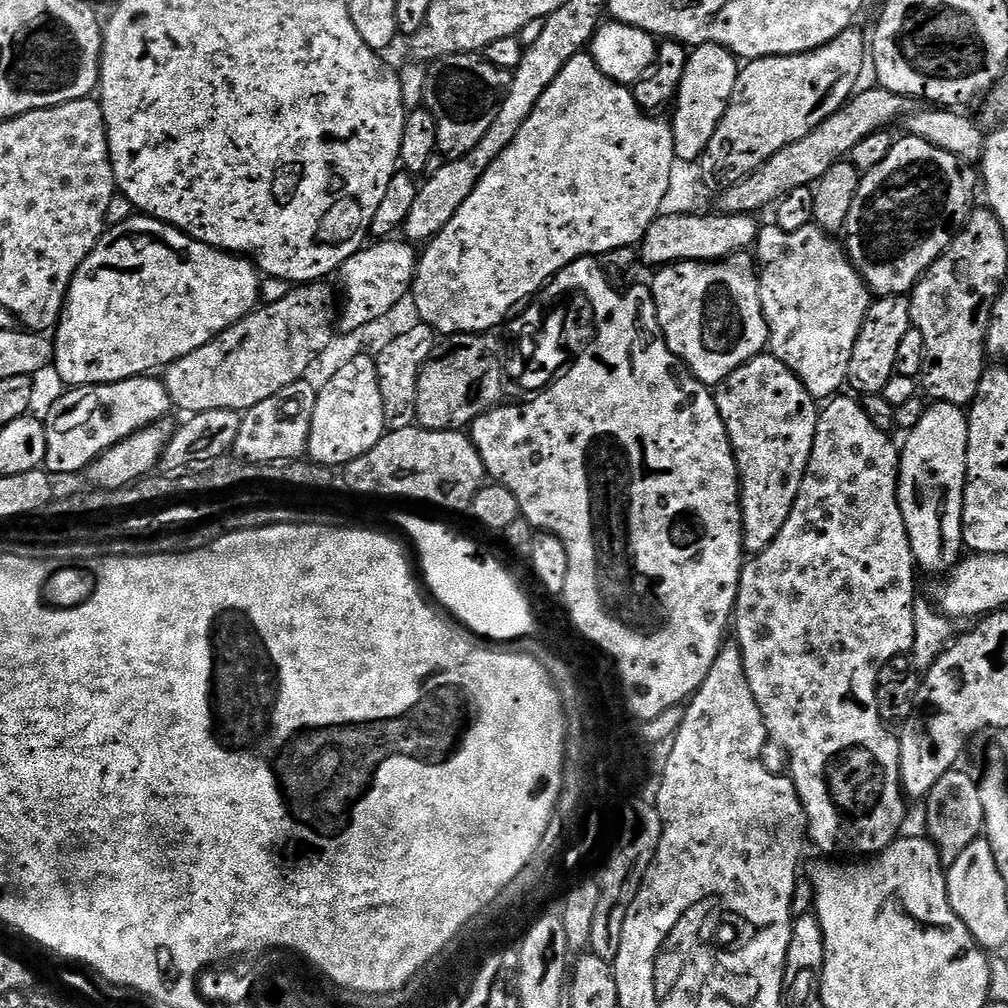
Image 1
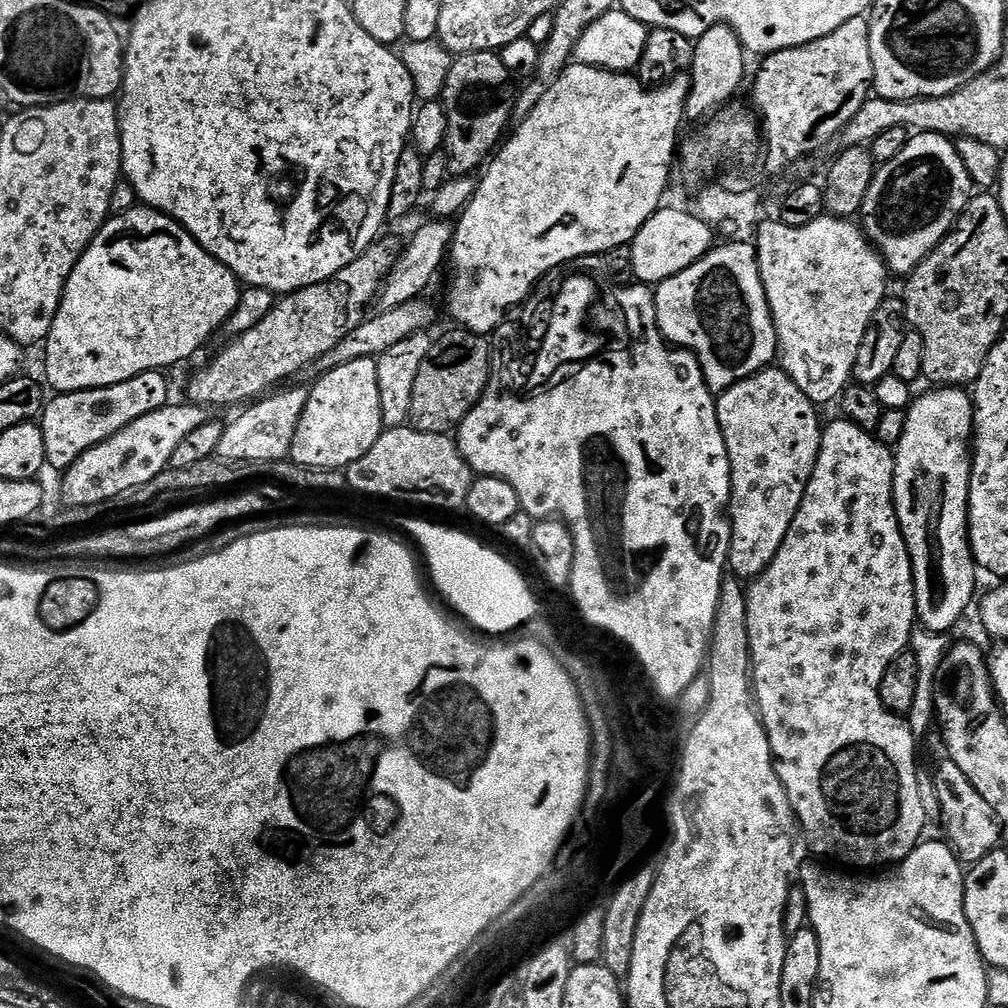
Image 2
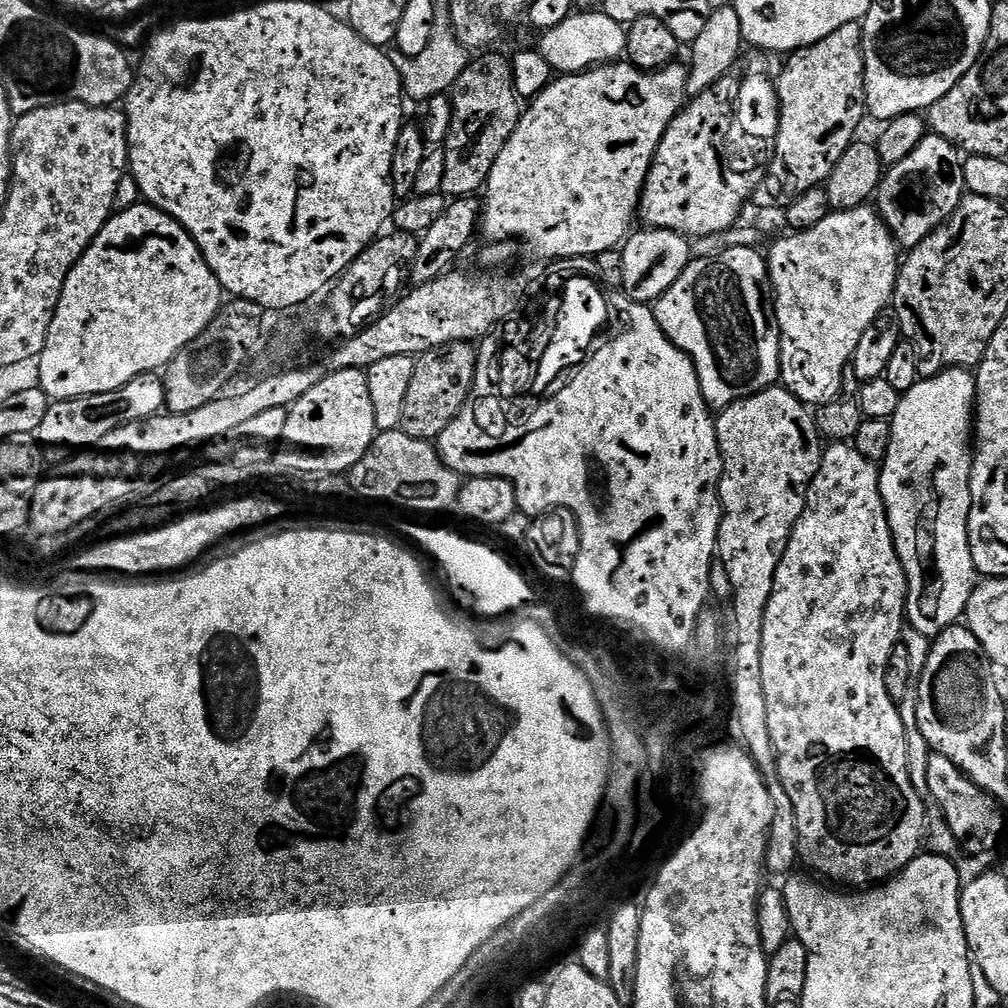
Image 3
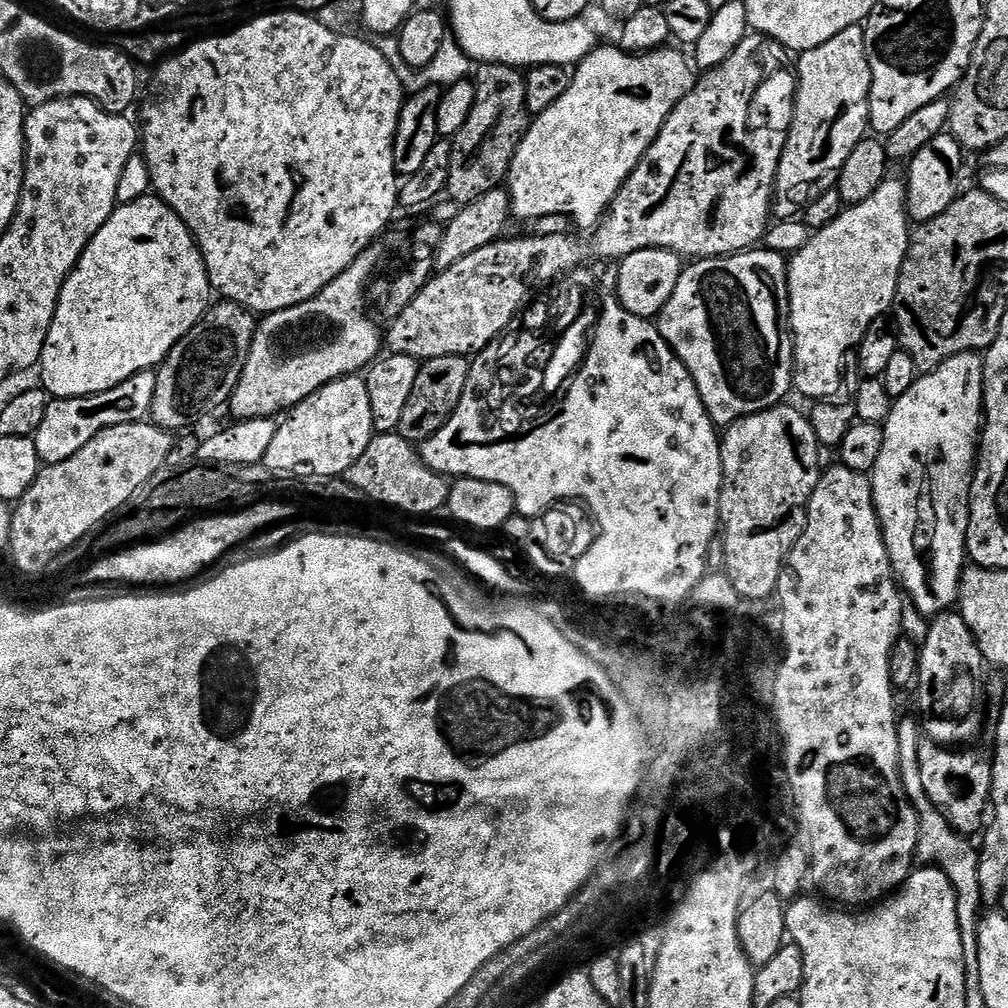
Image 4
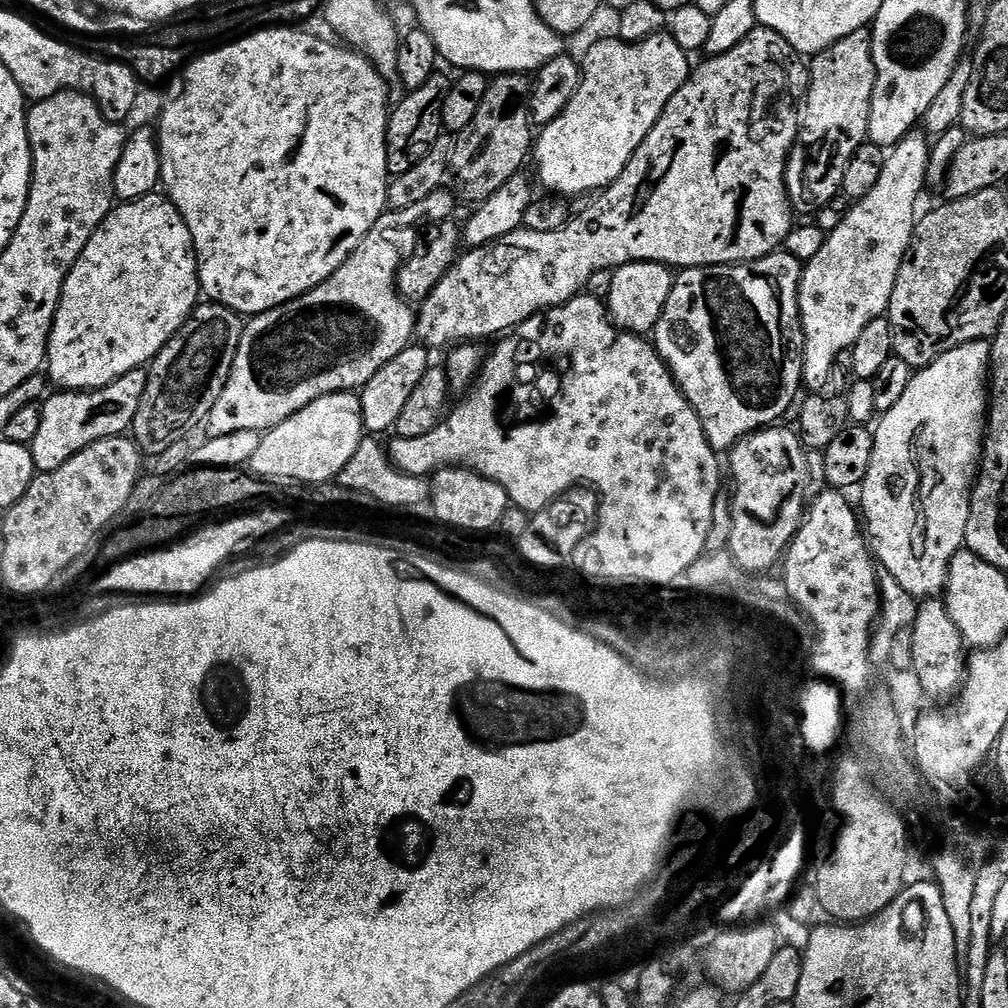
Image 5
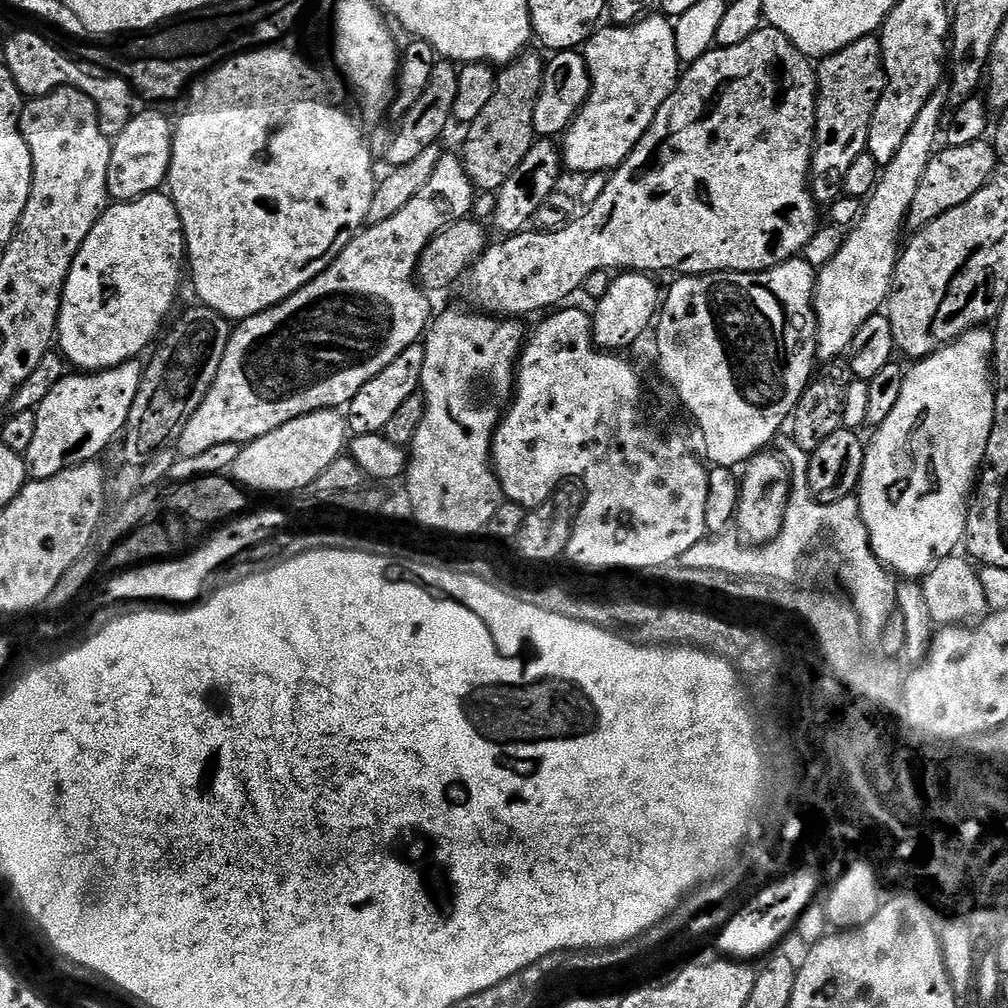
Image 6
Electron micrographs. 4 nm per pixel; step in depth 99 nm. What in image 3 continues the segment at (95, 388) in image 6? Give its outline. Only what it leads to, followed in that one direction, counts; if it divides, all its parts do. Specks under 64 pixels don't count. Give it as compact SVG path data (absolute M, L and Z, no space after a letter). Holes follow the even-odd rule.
M159 371L143 372L138 374L138 378L126 382L126 386L122 386L117 392L49 403L46 418L42 418L38 439L41 445L49 449L87 450L102 438L106 438L106 434L113 432L118 426L159 416L165 408L163 375Z

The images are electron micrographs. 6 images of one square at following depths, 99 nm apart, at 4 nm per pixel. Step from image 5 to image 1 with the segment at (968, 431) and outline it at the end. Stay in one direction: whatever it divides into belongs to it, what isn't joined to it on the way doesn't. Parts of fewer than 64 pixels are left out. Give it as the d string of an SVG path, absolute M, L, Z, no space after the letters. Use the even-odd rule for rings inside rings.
M932 402L918 426L907 433L900 453L900 509L917 565L928 572L948 574L962 559L964 546L964 487L968 473L968 417L958 404Z

